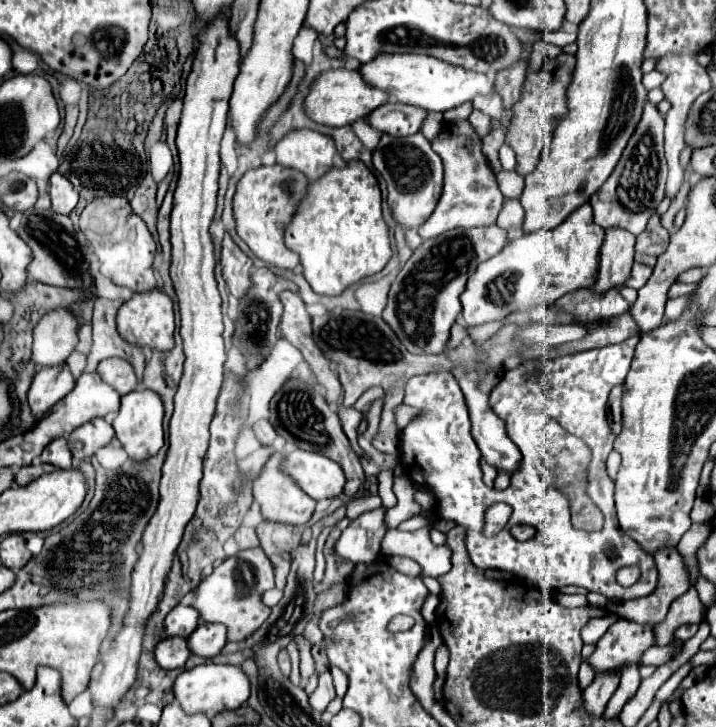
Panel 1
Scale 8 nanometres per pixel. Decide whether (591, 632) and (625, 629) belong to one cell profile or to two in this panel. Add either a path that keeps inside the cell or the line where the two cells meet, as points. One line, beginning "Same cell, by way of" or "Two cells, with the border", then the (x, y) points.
Two cells, with the border (596, 644), (609, 629), (609, 626), (617, 622), (620, 617)

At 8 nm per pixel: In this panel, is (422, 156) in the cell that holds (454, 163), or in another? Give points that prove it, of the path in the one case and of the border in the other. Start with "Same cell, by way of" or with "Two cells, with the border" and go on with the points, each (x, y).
Two cells, with the border (418, 229), (437, 207), (444, 188), (443, 161), (439, 154), (433, 150), (432, 141)

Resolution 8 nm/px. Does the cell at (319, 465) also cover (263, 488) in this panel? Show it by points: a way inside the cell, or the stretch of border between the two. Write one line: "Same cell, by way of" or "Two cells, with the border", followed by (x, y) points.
Two cells, with the border (286, 459), (285, 463), (283, 464), (284, 469), (295, 479), (295, 482), (298, 482), (299, 486), (309, 496), (311, 496), (313, 500), (315, 500)

